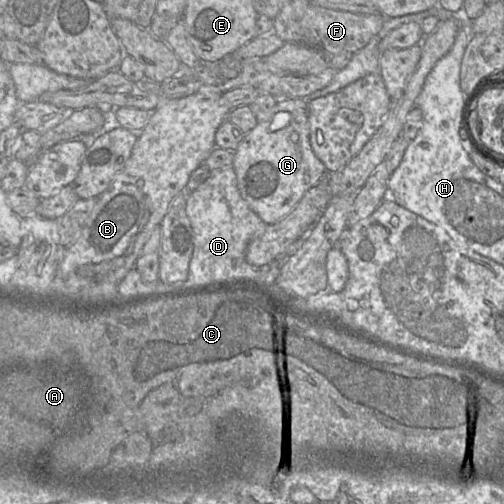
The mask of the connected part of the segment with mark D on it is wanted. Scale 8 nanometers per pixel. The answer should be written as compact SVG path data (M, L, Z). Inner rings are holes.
M232 166L210 171L209 177L193 192L187 195L186 214L191 223L194 243L187 279L182 283L174 284L164 284L161 280L149 283L142 280L136 268L132 268L117 287L121 305L146 297L187 293L200 289L234 284L251 283L263 290L264 287L259 283L259 279L261 274L260 269L265 267L265 265L250 265L245 259L245 252L248 244L260 236L268 225L258 217L241 197L237 186L236 174Z

